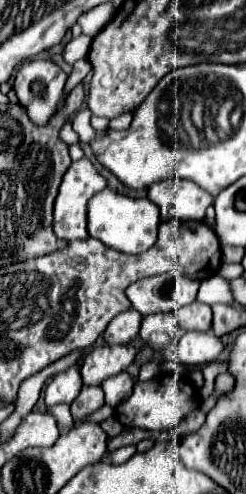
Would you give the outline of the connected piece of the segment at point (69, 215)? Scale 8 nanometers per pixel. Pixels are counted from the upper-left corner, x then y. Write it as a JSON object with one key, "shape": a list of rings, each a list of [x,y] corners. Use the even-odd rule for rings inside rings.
{"shape":[[[81,158],[69,166],[69,170],[63,176],[63,182],[59,186],[59,194],[55,198],[55,208],[53,208],[53,232],[61,240],[85,240],[87,234],[87,202],[93,194],[101,192],[107,186],[105,178],[97,174],[95,166],[87,160]]]}

